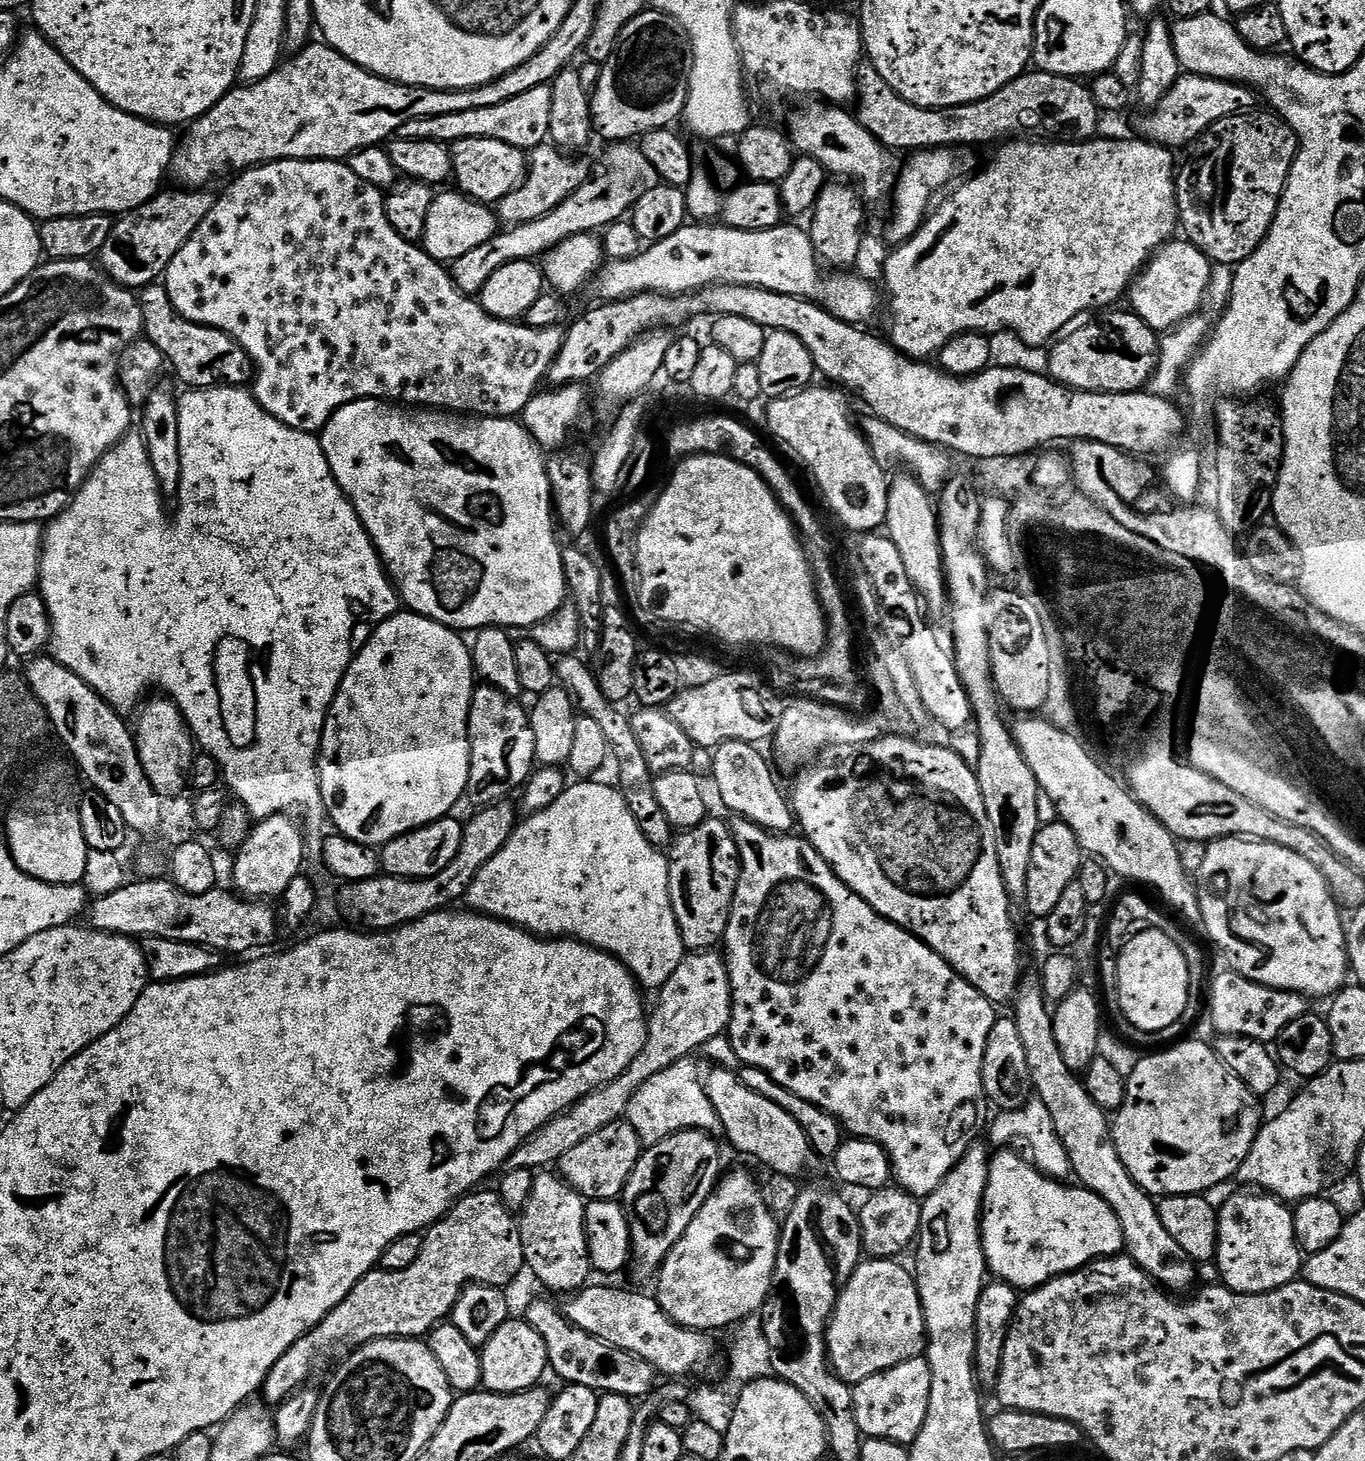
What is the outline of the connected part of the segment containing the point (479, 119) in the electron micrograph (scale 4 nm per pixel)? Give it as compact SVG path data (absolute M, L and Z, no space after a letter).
M549 85L534 86L526 94L518 98L510 98L510 102L502 102L498 106L486 106L483 110L462 110L462 114L442 114L438 118L422 118L411 120L402 126L398 133L401 140L438 140L455 142L466 138L498 138L498 142L510 142L525 150L537 148L549 139L551 130L551 98Z

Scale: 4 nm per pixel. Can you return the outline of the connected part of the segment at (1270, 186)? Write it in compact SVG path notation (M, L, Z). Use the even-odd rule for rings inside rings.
M1260 111L1219 120L1199 141L1200 153L1197 154L1196 161L1189 168L1181 167L1176 177L1179 227L1186 239L1201 248L1216 266L1241 264L1268 237L1284 188L1288 185L1292 163L1300 148L1300 137L1285 120L1267 111Z

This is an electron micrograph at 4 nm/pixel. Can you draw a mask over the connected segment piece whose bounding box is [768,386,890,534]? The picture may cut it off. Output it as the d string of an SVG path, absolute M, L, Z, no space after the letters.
M809 386L794 396L778 396L768 408L768 428L812 471L822 495L828 499L832 512L852 532L872 534L885 527L884 519L888 509L889 477L884 477L885 465L877 460L871 446L859 427L852 425L848 417L848 400L843 391L836 386L816 388Z

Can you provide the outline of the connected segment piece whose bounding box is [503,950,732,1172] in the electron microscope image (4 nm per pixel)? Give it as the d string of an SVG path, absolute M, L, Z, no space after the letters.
M692 950L685 955L684 961L670 974L670 978L658 989L660 1001L656 1009L651 1009L648 1016L648 1037L646 1046L642 1046L642 1054L630 1062L630 1066L618 1078L583 1096L573 1108L568 1108L560 1116L556 1116L546 1126L539 1128L505 1162L503 1171L513 1172L523 1168L544 1170L555 1165L578 1142L590 1138L590 1134L598 1134L602 1126L610 1126L610 1122L625 1119L630 1098L638 1094L638 1086L642 1082L650 1082L654 1074L674 1066L674 1062L691 1057L691 1052L699 1053L710 1038L718 1038L728 1031L728 1023L732 1017L732 987L728 981L728 965L725 957L716 950Z

